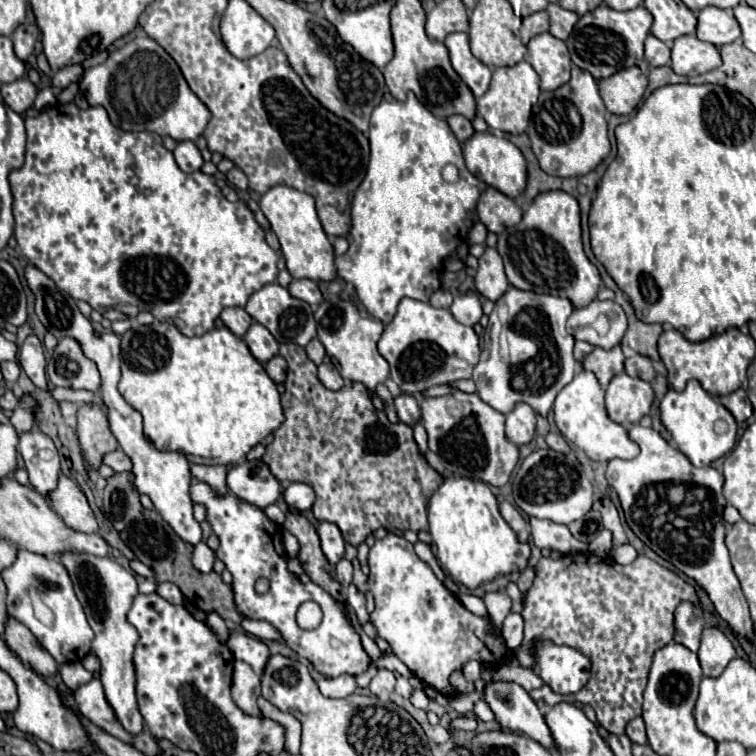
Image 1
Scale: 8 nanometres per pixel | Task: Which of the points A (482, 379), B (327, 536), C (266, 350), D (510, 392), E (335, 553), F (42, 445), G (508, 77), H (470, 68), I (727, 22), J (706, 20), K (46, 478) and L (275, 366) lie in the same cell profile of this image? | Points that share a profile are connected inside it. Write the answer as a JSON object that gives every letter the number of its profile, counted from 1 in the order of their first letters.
{"A":1,"B":2,"C":3,"D":1,"E":2,"F":4,"G":5,"H":6,"I":7,"J":7,"K":4,"L":8}

